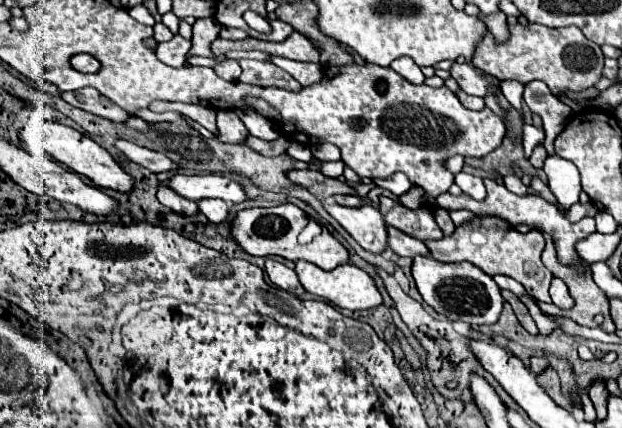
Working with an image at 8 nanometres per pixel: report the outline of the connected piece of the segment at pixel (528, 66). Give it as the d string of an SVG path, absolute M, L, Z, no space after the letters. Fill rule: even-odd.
M527 23L527 25L507 25L509 27L509 39L505 43L499 43L491 31L485 33L483 41L475 45L475 53L471 63L497 77L499 81L503 79L515 79L519 83L529 83L529 81L545 81L547 87L555 97L567 91L583 91L587 87L593 87L603 69L603 51L599 45L589 41L575 25L571 27L561 27L561 29L547 29L543 25Z

